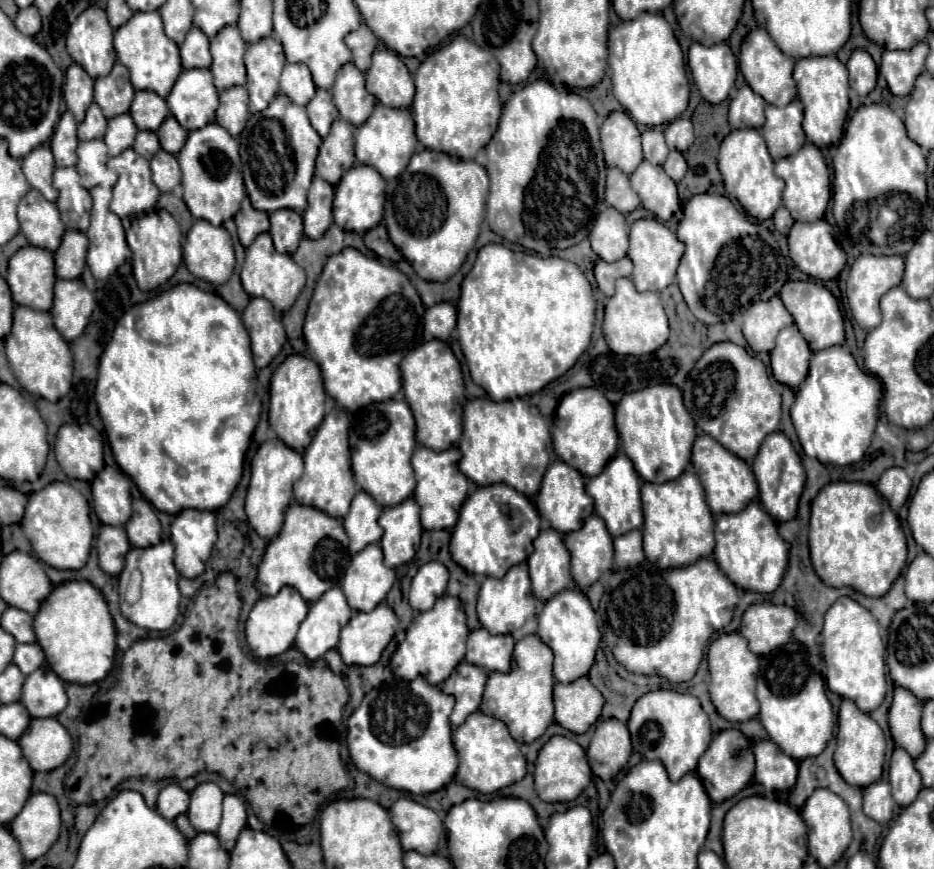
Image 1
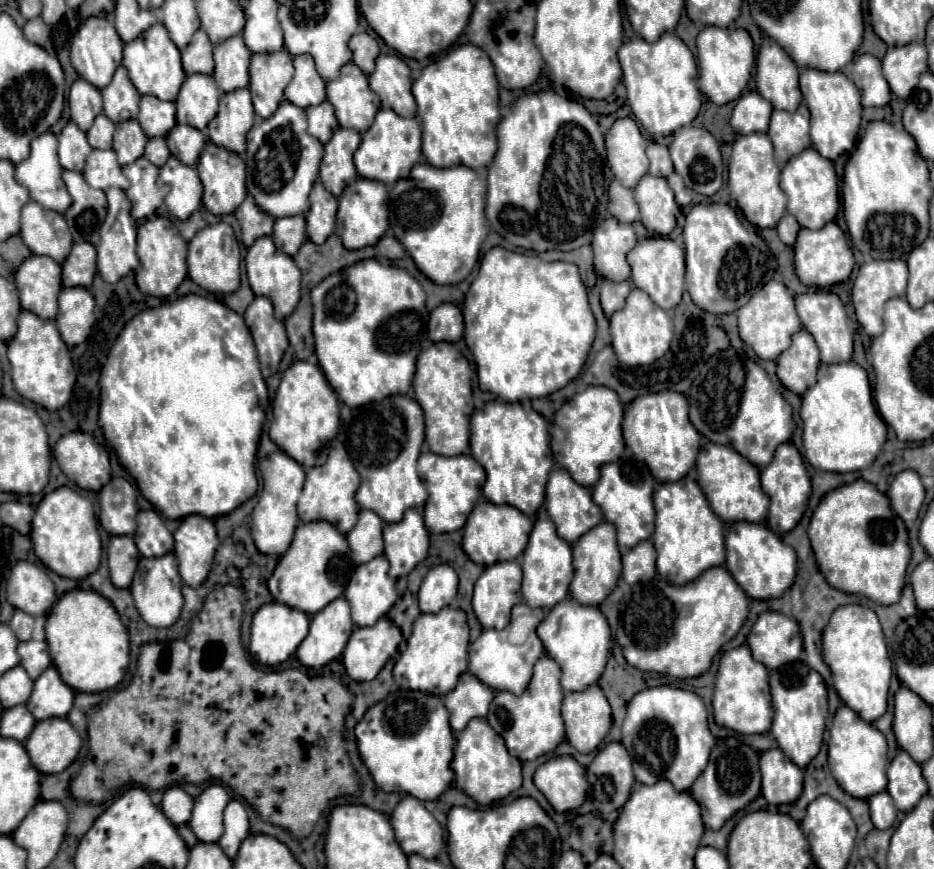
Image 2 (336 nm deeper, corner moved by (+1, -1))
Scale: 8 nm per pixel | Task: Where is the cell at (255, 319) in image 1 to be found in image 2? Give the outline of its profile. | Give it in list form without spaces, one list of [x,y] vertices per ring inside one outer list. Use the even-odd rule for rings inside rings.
[[[266,296],[254,298],[254,302],[244,312],[244,320],[256,342],[262,376],[268,378],[278,370],[282,354],[288,348],[284,324],[274,318],[272,302]]]

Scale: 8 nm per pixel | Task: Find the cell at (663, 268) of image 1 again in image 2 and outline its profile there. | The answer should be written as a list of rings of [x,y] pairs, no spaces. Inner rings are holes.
[[[652,236],[648,240],[638,242],[632,252],[628,252],[628,264],[632,268],[632,282],[636,288],[648,292],[652,296],[654,304],[658,304],[664,310],[672,310],[680,304],[682,292],[684,292],[684,250],[670,238]]]

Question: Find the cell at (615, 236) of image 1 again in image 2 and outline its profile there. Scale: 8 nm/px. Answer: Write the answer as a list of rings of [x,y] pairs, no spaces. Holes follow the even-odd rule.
[[[608,216],[594,232],[594,268],[600,276],[612,282],[624,282],[630,278],[630,266],[626,254],[636,246],[636,234],[630,224],[620,224],[614,216]]]

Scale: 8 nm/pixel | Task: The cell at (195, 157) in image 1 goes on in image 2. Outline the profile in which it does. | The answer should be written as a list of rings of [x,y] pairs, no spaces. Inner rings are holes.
[[[208,142],[200,160],[198,160],[196,170],[198,170],[198,176],[204,184],[202,202],[204,202],[208,212],[212,212],[216,216],[232,214],[242,204],[242,200],[246,198],[246,164],[238,154],[228,152],[226,148],[220,148],[220,146]]]

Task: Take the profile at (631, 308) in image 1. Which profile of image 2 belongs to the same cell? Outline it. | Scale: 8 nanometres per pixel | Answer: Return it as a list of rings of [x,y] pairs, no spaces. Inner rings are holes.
[[[634,288],[626,300],[626,306],[610,318],[612,348],[622,364],[648,366],[668,352],[672,342],[672,328],[672,318],[660,306],[656,306],[646,292]]]

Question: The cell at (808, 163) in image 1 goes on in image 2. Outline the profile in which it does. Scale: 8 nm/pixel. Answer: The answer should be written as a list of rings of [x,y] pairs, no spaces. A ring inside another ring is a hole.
[[[806,148],[782,168],[780,188],[788,194],[788,212],[796,216],[802,228],[820,230],[824,224],[836,218],[840,200],[838,200],[838,178],[834,172],[834,164],[828,158],[822,158],[814,148]]]

